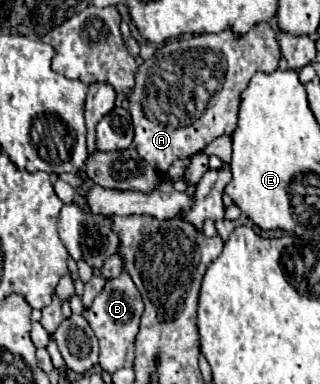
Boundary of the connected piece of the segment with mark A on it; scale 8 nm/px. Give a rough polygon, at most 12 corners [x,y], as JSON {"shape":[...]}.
{"shape":[[276,30],[166,42],[128,98],[154,168],[232,134]]}

